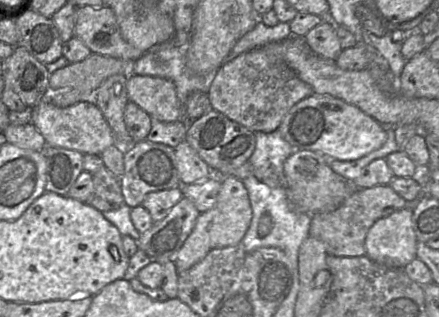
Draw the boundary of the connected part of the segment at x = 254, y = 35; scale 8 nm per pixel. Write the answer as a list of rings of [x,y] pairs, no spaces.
[[[261,20],[255,27],[241,37],[225,58],[225,62],[232,61],[241,53],[263,46],[270,42],[284,40],[292,35],[287,22],[279,22],[275,26],[267,26]]]

